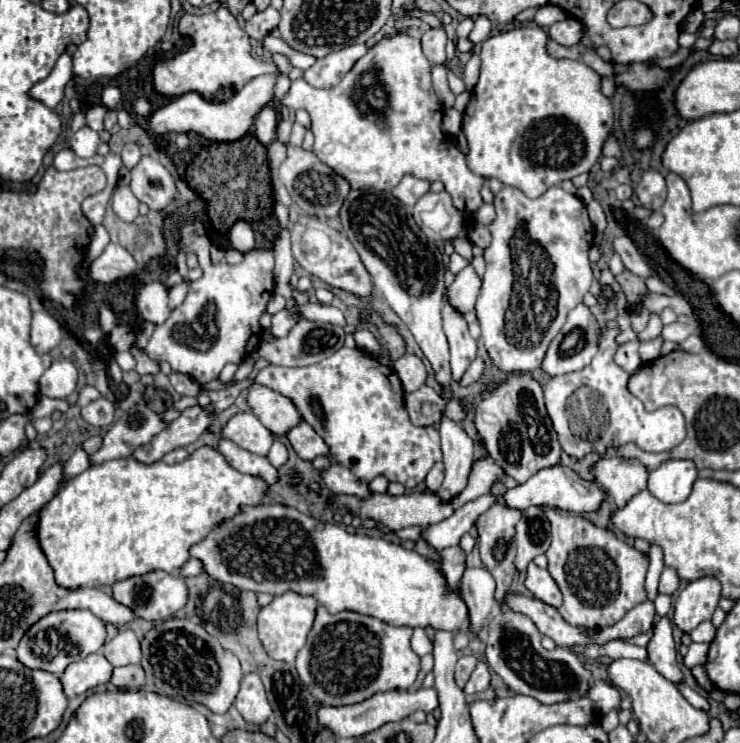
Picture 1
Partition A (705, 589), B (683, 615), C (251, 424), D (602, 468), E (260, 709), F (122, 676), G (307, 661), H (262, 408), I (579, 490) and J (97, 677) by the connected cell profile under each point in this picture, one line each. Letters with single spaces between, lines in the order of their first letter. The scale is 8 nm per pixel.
A B
C
D
E
F
G
H
I
J

